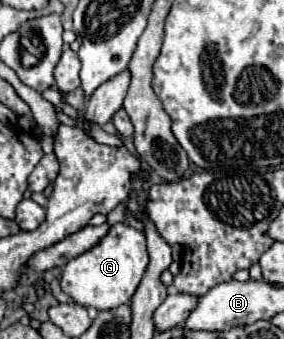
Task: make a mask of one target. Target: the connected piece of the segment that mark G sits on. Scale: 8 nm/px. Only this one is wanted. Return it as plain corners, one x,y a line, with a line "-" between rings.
126,224
110,226
108,234
100,238
96,246
84,254
72,258
62,272
62,290
80,306
92,306
96,310
112,310
132,298
142,274
148,266
146,236

